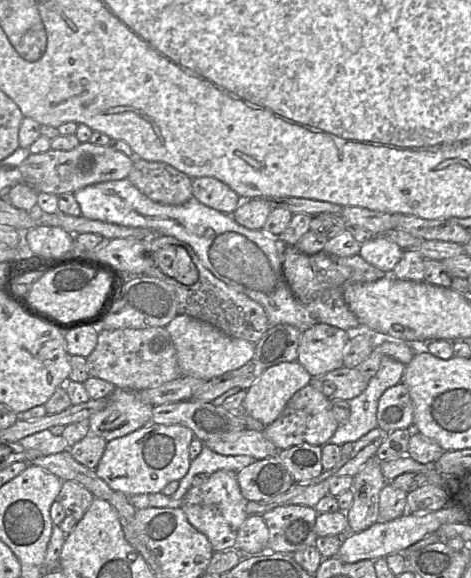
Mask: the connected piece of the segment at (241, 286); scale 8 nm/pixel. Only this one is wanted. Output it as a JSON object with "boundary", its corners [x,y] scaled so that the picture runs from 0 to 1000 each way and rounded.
{"boundary":[[[272,308],[193,318],[155,336],[176,375],[316,396],[333,407],[365,408],[406,426],[431,458],[459,481],[558,531],[569,550],[569,567],[614,561],[648,573],[673,561],[652,529],[622,510],[601,476],[603,422],[558,398],[527,396],[505,388],[490,370],[435,356],[412,339],[386,355],[327,349],[299,334]]]}

